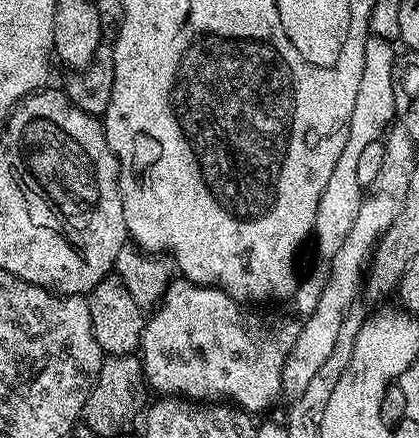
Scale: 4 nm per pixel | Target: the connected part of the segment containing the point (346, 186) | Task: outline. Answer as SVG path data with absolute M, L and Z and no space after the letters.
M370 34L364 44L364 72L360 76L360 85L356 91L356 105L352 107L352 124L348 128L348 141L344 143L344 152L340 152L340 160L336 160L336 168L332 168L332 176L328 176L328 184L324 184L324 192L320 192L320 204L316 204L312 242L313 245L318 245L318 254L322 260L329 260L336 252L336 248L340 248L344 236L348 236L348 228L352 228L352 220L356 220L356 212L360 212L360 200L364 193L364 184L356 177L360 155L368 144L379 141L395 121L396 96L392 92L392 68L396 65L396 50L390 46L393 46L391 39L381 38L375 34Z

